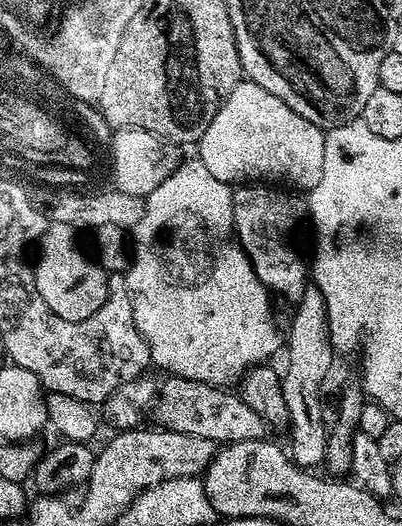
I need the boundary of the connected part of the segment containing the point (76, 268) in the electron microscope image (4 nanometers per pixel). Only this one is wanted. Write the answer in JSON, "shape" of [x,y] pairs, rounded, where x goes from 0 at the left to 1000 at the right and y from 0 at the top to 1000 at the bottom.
{"shape":[[[152,420],[127,422],[90,470],[95,502],[80,508],[80,542],[100,565],[109,565],[109,580],[119,580],[139,603],[159,603],[159,610],[209,610],[209,603],[229,603],[274,557],[266,517],[244,506],[219,477],[214,487],[194,447],[197,433],[159,428]]]}

